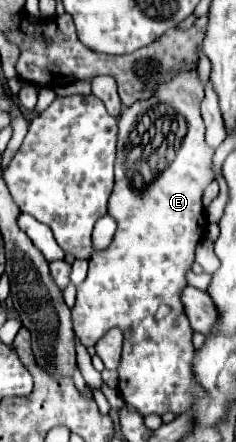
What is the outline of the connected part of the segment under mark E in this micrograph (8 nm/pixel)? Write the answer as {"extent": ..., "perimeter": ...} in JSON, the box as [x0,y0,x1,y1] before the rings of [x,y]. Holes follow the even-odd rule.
{"extent":[71,72,213,416],"perimeter":[[[197,72],[193,74],[181,74],[181,78],[173,78],[161,94],[155,94],[151,100],[137,102],[133,108],[125,108],[119,122],[119,142],[117,142],[117,160],[115,160],[115,188],[109,198],[109,214],[117,220],[117,232],[113,236],[113,242],[99,252],[93,252],[93,258],[89,258],[89,272],[85,282],[77,288],[77,302],[71,310],[73,314],[73,330],[81,344],[95,346],[97,340],[101,340],[107,330],[119,328],[123,332],[123,356],[119,366],[119,392],[131,408],[135,408],[141,416],[149,414],[183,414],[191,408],[193,402],[193,376],[189,374],[189,358],[193,358],[193,344],[191,344],[191,326],[183,312],[179,294],[185,282],[185,272],[189,270],[189,264],[195,260],[195,246],[203,238],[205,232],[205,212],[201,204],[201,194],[205,186],[213,180],[213,174],[209,170],[213,150],[205,144],[205,126],[199,112],[199,104],[203,100],[203,86],[197,80]],[[167,104],[177,114],[181,114],[187,120],[187,134],[183,138],[181,148],[177,150],[177,158],[160,172],[153,181],[153,186],[137,198],[133,190],[129,190],[129,182],[125,182],[125,145],[129,135],[133,132],[133,126],[137,126],[137,118],[141,114],[147,114],[155,106]]]}

